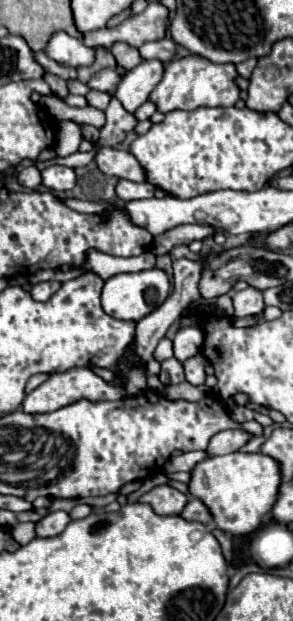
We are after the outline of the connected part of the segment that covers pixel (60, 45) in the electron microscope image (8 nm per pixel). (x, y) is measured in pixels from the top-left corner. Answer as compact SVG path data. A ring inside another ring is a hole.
M64 31L54 33L44 51L56 63L60 63L64 67L72 67L72 69L90 65L94 61L94 51L90 47L84 47L84 43L80 39L70 37Z

